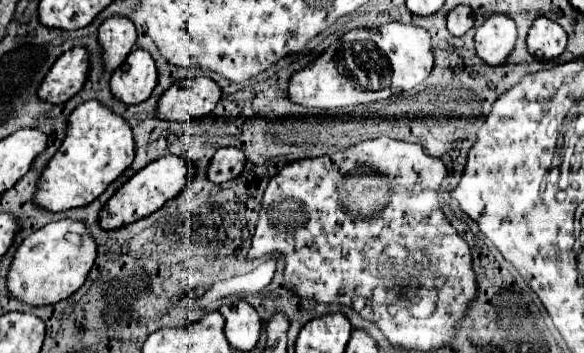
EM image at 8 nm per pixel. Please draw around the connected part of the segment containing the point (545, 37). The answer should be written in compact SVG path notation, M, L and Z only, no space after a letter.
M538 17L528 33L528 51L540 61L560 57L566 49L566 43L566 31L546 17Z

